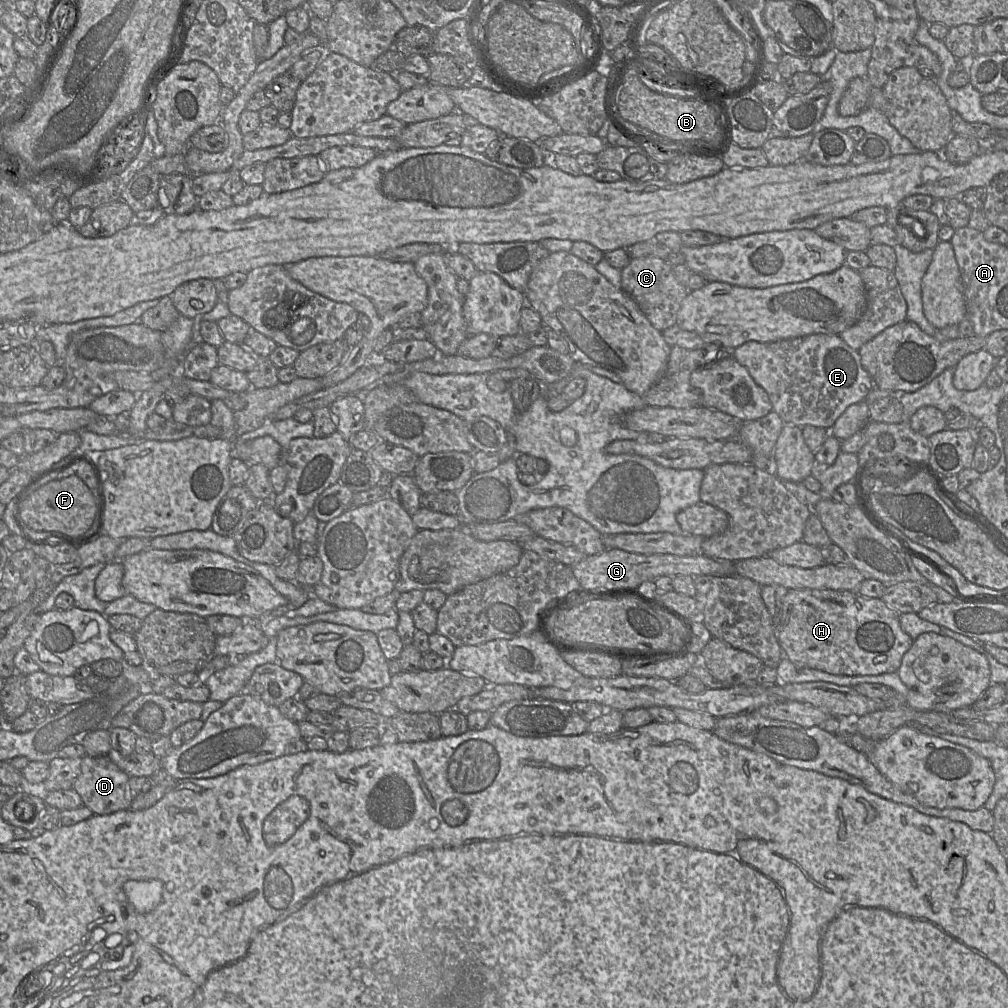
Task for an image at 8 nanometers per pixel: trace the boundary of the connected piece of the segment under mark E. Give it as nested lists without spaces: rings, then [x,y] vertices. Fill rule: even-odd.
[[[812,334],[768,343],[749,341],[735,348],[732,356],[766,391],[773,411],[780,416],[783,423],[801,428],[812,425],[831,431],[835,421],[844,411],[850,405],[865,400],[873,388],[873,380],[862,367],[859,352],[848,346],[839,335]]]

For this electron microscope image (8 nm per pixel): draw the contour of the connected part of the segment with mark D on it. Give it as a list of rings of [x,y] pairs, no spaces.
[[[86,755],[72,789],[94,814],[108,815],[129,809],[133,800],[127,789],[129,778],[108,756]]]

